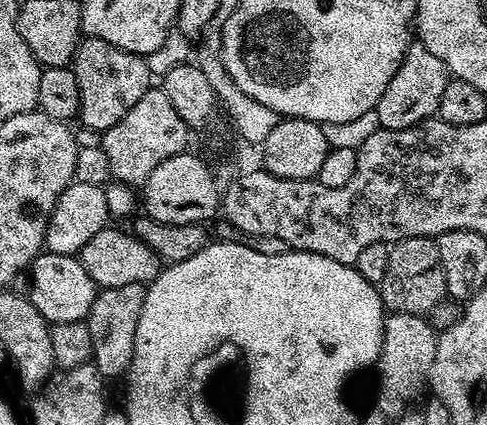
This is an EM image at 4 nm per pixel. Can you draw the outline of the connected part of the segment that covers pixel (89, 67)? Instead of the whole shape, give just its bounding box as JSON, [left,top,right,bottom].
[72,36,152,131]

